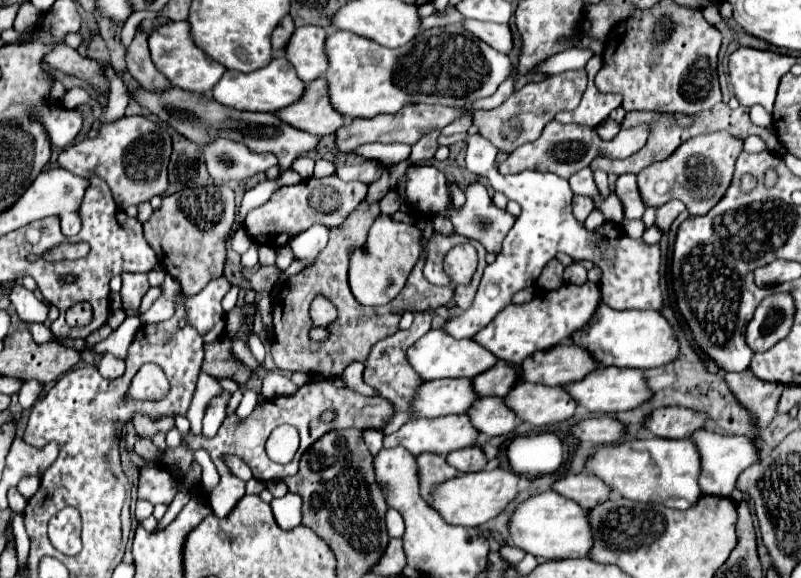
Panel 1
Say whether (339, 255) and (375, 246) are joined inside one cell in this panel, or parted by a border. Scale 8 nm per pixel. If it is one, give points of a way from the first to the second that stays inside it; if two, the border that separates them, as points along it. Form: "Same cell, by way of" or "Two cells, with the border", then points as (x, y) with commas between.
Two cells, with the border (382, 214), (378, 215), (378, 218), (370, 227), (365, 245), (356, 247), (356, 250), (352, 251), (349, 260), (348, 283), (355, 300), (364, 306)

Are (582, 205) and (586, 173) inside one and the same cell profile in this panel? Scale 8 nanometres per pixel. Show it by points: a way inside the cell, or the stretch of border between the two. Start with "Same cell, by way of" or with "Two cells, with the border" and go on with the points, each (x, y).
Two cells, with the border (574, 195), (587, 195), (590, 197), (594, 197), (596, 199)

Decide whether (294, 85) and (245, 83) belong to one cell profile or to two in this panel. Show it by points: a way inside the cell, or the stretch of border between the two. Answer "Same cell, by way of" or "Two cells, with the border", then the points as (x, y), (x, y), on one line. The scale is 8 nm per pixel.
Same cell, by way of (279, 87)

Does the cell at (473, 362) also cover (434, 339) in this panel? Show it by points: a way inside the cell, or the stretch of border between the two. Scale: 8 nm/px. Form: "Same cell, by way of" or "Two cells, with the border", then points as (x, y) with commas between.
Same cell, by way of (454, 361)

